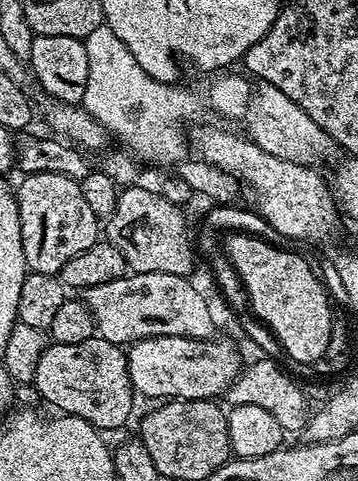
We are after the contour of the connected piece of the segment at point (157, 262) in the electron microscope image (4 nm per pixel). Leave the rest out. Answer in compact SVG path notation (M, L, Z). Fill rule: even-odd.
M127 185L119 192L113 213L105 219L105 239L125 257L131 273L173 273L190 276L195 267L195 251L187 232L183 207L173 205L158 190Z

